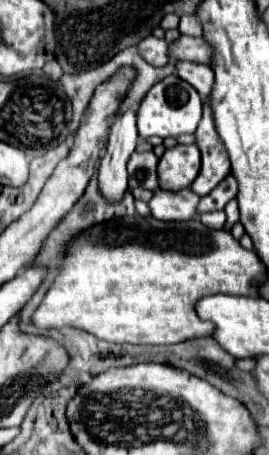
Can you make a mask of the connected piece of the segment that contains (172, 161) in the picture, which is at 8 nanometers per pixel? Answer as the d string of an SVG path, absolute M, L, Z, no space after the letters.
M176 145L166 149L158 163L158 187L180 191L192 185L200 171L200 149L196 145Z

